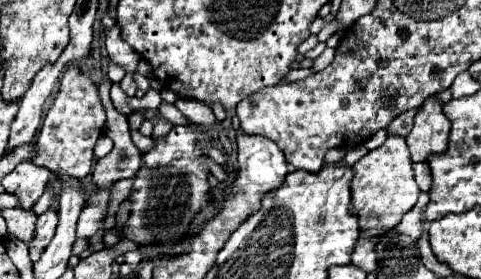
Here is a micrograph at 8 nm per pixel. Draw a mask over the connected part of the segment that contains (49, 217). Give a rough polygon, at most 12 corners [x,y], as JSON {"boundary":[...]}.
{"boundary":[[55,211],[39,215],[29,245],[33,263],[47,249],[57,227]]}

